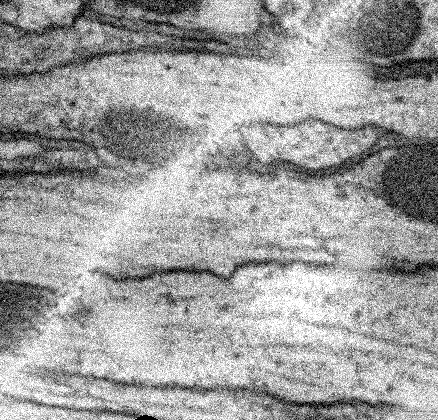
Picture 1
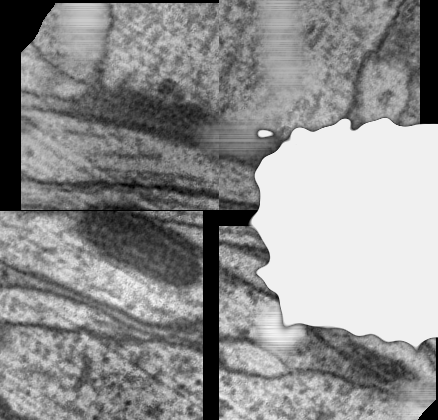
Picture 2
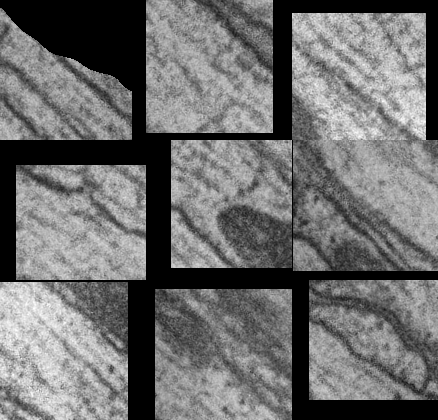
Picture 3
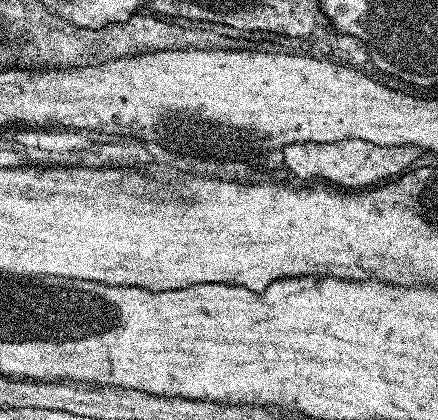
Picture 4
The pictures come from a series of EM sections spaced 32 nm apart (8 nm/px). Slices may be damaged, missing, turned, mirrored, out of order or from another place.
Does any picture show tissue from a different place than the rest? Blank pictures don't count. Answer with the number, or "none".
2

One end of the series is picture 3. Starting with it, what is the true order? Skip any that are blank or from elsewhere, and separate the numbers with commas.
3, 4, 1

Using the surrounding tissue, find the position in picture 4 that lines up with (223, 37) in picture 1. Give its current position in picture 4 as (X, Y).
(277, 38)

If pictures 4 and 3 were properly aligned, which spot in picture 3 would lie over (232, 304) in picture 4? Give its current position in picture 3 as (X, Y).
(114, 194)

